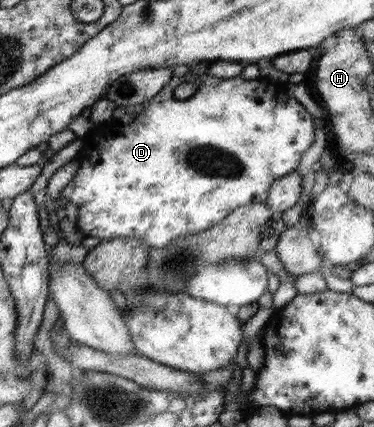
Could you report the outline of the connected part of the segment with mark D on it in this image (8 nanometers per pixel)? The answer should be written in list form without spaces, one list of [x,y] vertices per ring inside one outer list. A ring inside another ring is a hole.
[[[190,72],[183,77],[173,76],[172,80],[150,101],[144,103],[143,109],[136,112],[134,116],[132,124],[129,125],[122,124],[115,119],[94,125],[92,131],[84,138],[84,153],[81,153],[82,159],[80,159],[78,171],[74,174],[72,181],[62,190],[61,197],[76,203],[79,207],[75,223],[85,237],[98,237],[100,240],[132,238],[143,241],[146,247],[166,247],[173,239],[195,234],[219,224],[236,208],[261,201],[265,202],[271,183],[297,171],[302,156],[315,141],[315,123],[311,113],[308,113],[308,110],[297,99],[290,96],[283,85],[271,83],[261,78],[246,80],[237,76],[232,79],[218,79],[209,74],[198,76]],[[182,83],[196,83],[198,88],[195,94],[183,100],[176,98],[174,89]]]

